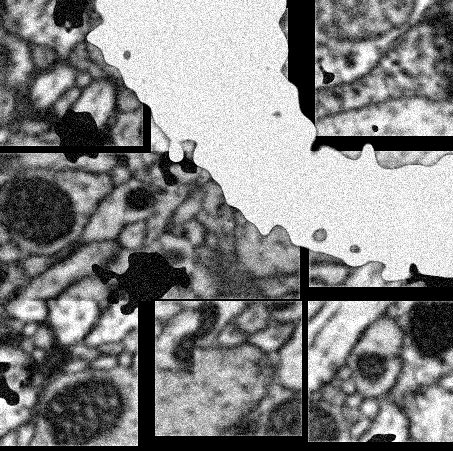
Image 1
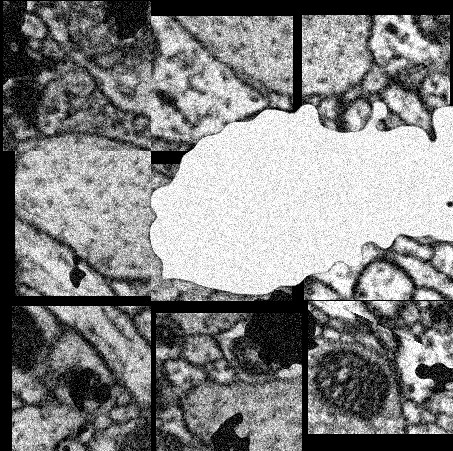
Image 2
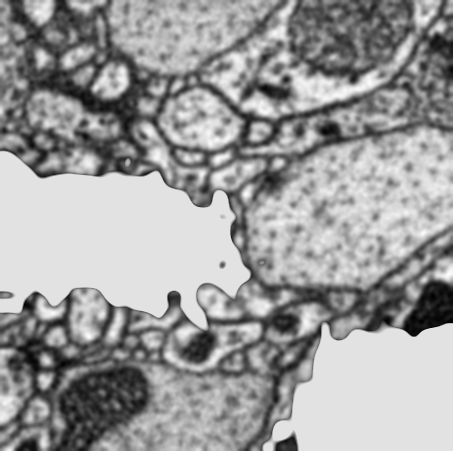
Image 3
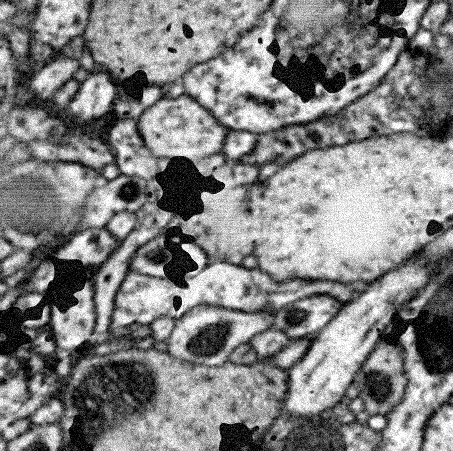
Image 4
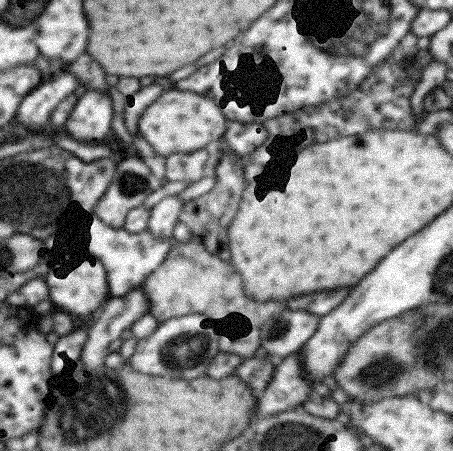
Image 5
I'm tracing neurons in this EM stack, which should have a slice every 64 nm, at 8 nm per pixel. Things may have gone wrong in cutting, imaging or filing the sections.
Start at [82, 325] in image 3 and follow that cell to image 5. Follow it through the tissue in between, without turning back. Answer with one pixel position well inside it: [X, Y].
[78, 284]

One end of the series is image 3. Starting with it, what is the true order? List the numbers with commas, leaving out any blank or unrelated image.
3, 4, 1, 2, 5

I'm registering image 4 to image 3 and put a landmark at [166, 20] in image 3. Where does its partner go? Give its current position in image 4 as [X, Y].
[152, 29]

